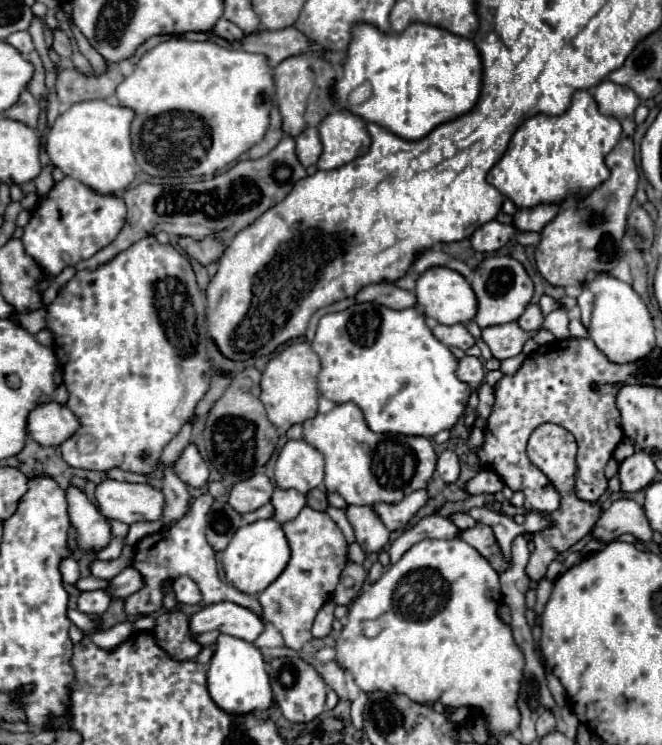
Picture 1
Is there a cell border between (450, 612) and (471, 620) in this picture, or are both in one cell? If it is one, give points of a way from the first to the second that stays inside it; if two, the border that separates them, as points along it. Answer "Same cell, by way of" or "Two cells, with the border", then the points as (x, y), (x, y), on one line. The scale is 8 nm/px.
Same cell, by way of (460, 619)

